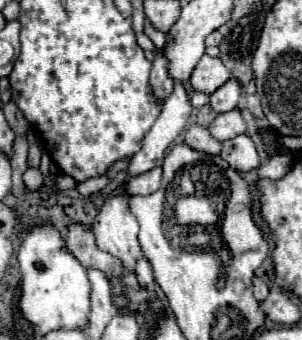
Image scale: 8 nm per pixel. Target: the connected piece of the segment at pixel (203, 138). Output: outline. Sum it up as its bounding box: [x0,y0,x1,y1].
[185,125,221,155]

